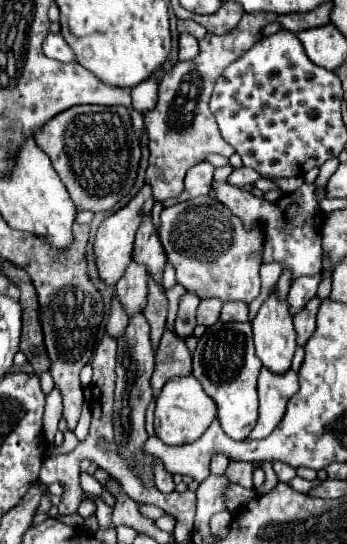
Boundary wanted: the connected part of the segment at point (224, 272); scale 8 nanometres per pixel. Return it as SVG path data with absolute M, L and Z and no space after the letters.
M200 196L164 208L160 214L160 240L168 260L174 264L176 280L200 298L240 300L250 304L260 294L260 252L264 236L258 226L246 232L242 222L214 196Z

